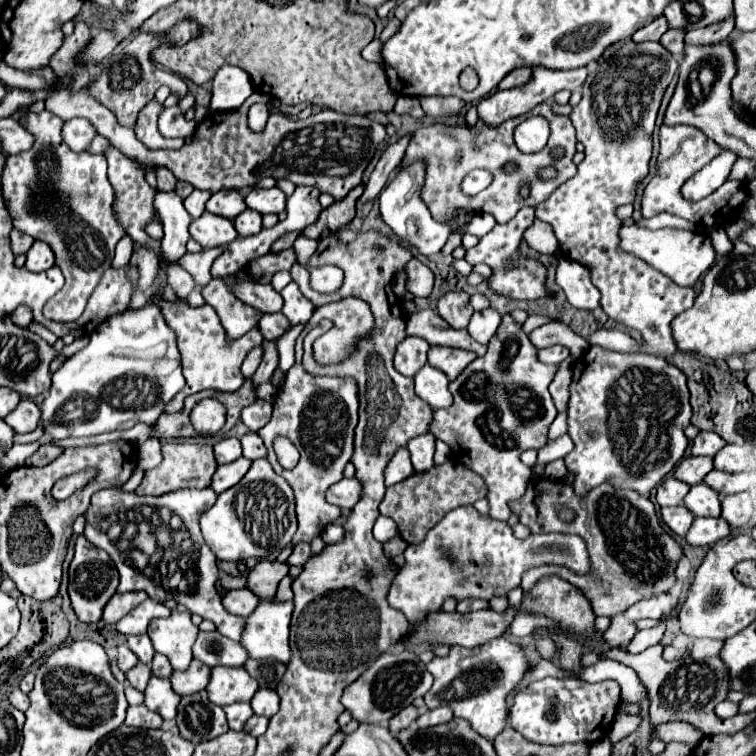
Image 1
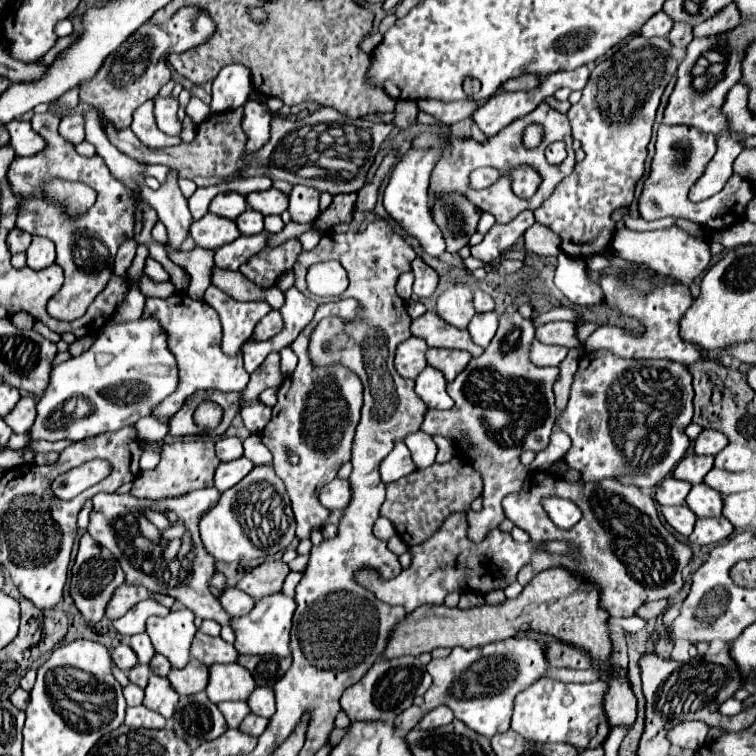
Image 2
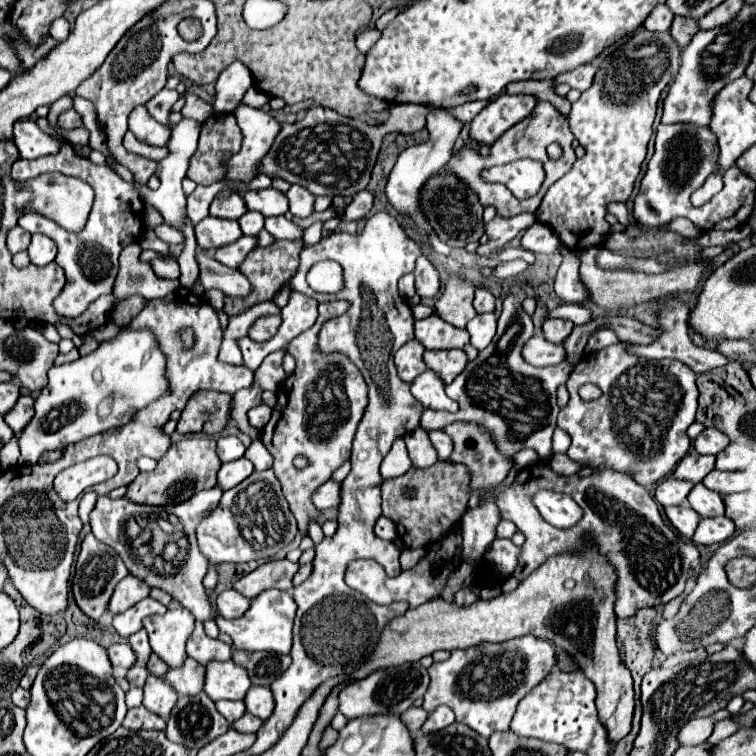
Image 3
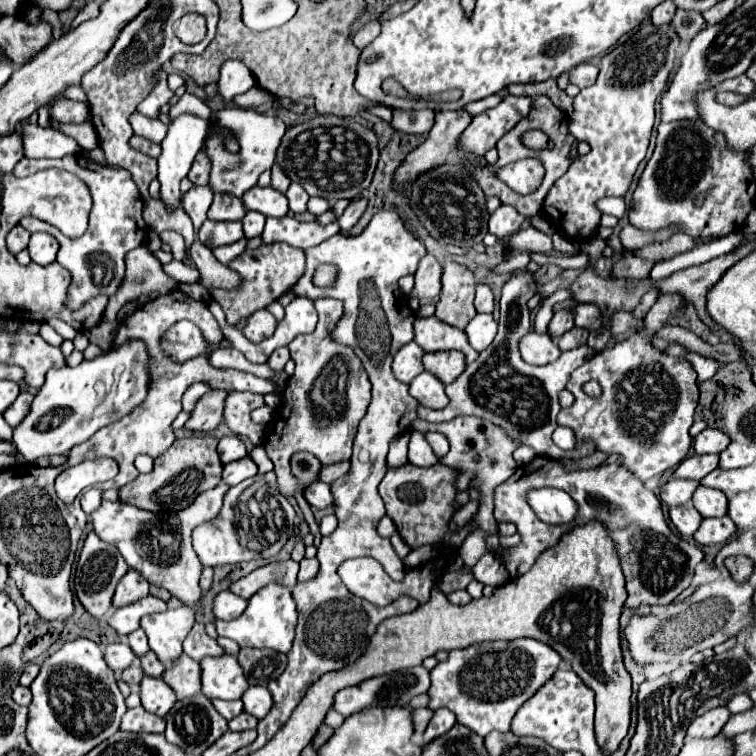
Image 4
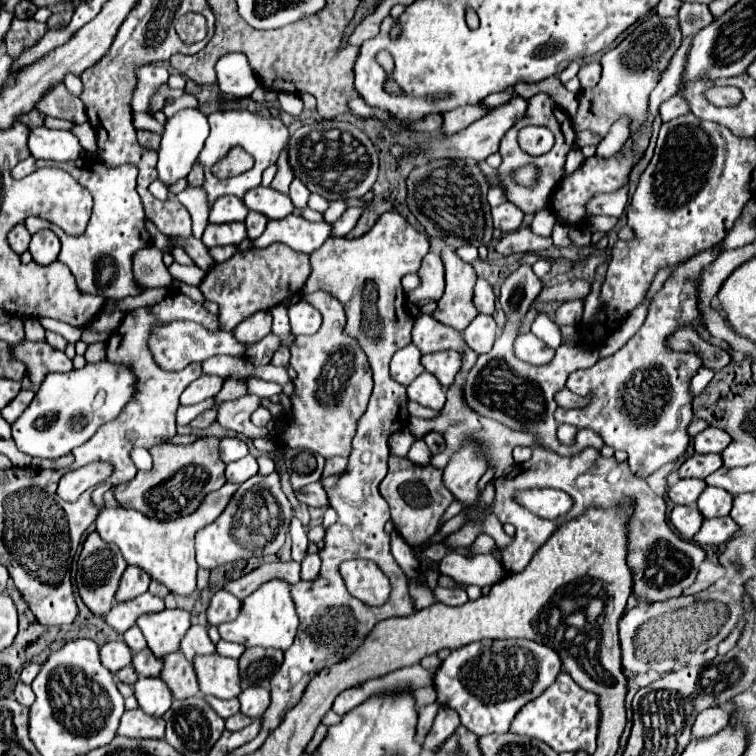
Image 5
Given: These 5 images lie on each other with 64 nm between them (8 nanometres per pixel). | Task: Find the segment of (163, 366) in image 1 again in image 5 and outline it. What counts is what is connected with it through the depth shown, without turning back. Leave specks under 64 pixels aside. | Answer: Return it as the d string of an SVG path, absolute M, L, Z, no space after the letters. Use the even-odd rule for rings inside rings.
M108 360L86 364L82 370L50 372L36 390L30 406L12 424L12 438L20 452L40 458L60 458L84 444L94 432L114 420L124 404L136 394L136 378L126 366L116 366Z

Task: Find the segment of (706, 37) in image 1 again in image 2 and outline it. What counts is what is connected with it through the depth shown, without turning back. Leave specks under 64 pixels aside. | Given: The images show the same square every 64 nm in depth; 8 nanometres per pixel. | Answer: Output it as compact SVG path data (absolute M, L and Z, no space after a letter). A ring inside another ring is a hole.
M736 2L728 4L728 8L724 8L724 12L712 16L712 20L704 20L704 24L698 24L694 28L694 36L712 36L712 34L720 34L726 30L732 30L734 26L738 26L740 20L740 12L736 12Z

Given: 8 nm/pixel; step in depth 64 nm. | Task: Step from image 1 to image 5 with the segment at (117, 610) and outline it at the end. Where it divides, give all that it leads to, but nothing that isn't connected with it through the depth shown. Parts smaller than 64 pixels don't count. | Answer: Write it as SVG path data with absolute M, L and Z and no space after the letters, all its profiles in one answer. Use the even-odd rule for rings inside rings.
M128 566L122 580L120 580L120 588L116 592L116 600L118 602L126 602L126 600L132 600L140 594L144 594L148 590L148 584L150 584L152 578L148 578L148 572L144 572L142 568L136 568L136 566Z

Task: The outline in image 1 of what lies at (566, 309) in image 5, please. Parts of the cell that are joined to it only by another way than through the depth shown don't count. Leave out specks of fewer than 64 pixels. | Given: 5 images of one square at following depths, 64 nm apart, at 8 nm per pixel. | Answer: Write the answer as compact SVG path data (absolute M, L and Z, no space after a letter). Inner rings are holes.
M554 320L554 322L548 322L540 328L536 328L530 334L530 340L536 348L548 348L548 346L554 346L554 344L562 344L570 350L570 354L574 358L584 356L584 352L588 350L588 342L560 320Z

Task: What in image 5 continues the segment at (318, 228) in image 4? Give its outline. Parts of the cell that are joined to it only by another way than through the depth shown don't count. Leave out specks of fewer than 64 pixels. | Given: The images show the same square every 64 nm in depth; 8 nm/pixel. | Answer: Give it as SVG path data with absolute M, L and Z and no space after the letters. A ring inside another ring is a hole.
M290 214L282 220L270 220L264 230L264 236L252 240L252 248L264 248L272 242L284 242L294 250L310 254L318 250L328 236L330 224L308 222L296 214Z

